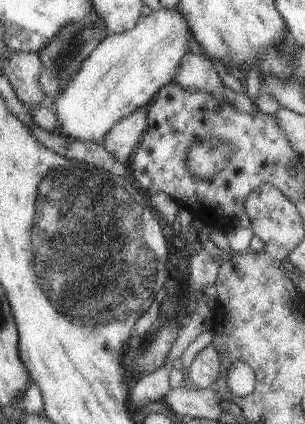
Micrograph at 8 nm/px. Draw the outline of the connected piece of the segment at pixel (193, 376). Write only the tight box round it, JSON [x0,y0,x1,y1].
[188,344,221,389]

